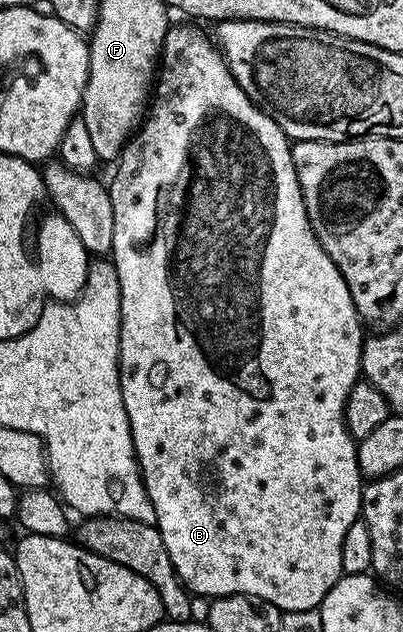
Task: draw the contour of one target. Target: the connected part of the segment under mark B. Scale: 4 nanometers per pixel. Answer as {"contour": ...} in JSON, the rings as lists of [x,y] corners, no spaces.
{"contour":[[[183,22],[168,27],[163,43],[163,55],[157,69],[157,83],[153,89],[153,99],[149,105],[149,115],[139,126],[139,131],[128,140],[114,165],[115,177],[109,180],[109,191],[113,202],[113,246],[109,256],[113,261],[117,276],[119,278],[119,289],[121,290],[121,334],[119,335],[119,381],[123,391],[125,412],[129,414],[129,430],[133,434],[133,446],[135,457],[139,463],[139,473],[143,475],[143,485],[149,494],[149,502],[155,511],[154,525],[159,529],[161,542],[165,542],[165,550],[169,550],[169,562],[173,562],[175,573],[188,592],[196,597],[207,596],[214,598],[218,596],[243,595],[254,600],[262,600],[272,603],[284,614],[291,611],[309,611],[318,609],[320,602],[333,590],[333,586],[344,575],[341,566],[341,542],[345,542],[345,533],[349,526],[353,526],[355,520],[360,519],[363,511],[363,490],[365,481],[359,473],[357,462],[357,442],[349,434],[347,423],[343,415],[349,394],[353,386],[361,379],[363,367],[363,342],[365,339],[365,325],[359,319],[359,312],[355,308],[353,298],[349,294],[349,286],[345,286],[345,278],[341,278],[341,270],[325,254],[321,242],[317,242],[315,232],[311,229],[311,223],[305,210],[305,202],[301,194],[301,186],[297,182],[297,170],[293,166],[291,157],[292,141],[277,126],[277,122],[269,114],[254,104],[241,90],[241,86],[233,78],[233,74],[227,65],[227,59],[219,51],[216,41],[210,35],[207,36],[199,27],[191,22]]]}

